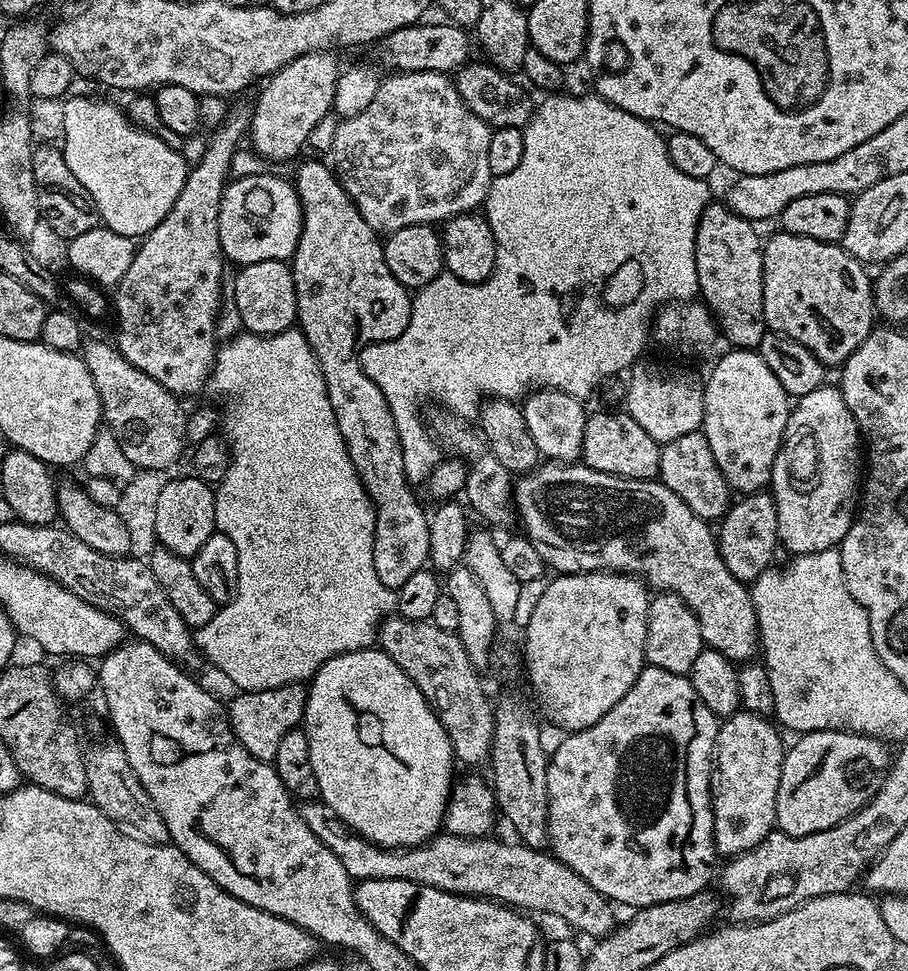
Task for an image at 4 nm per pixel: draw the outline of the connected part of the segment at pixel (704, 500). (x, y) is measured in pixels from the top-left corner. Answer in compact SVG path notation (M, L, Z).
M703 431L682 434L682 438L674 438L674 442L661 447L658 478L703 520L719 521L731 507L731 488L718 469L718 464L714 462L714 450L710 450L710 442L706 442Z

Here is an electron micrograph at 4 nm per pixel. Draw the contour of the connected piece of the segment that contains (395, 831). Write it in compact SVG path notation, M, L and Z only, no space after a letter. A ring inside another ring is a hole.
M376 646L338 654L318 669L307 690L302 727L310 742L310 766L318 778L319 799L348 828L380 848L417 848L433 839L448 808L454 757L444 727L402 666Z

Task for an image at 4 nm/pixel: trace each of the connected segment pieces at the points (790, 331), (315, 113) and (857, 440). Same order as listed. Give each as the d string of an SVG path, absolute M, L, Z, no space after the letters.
M777 231L777 236L772 236L763 241L764 249L764 323L771 331L777 332L779 336L786 338L794 338L794 342L798 342L802 346L806 346L806 350L810 350L810 354L818 357L826 366L843 365L845 360L850 358L850 354L854 354L854 350L858 350L858 346L862 346L862 342L869 334L872 333L874 327L874 280L861 261L855 260L850 253L839 243L827 244L826 242L818 242L814 238L802 238L798 234L790 234L789 232Z
M331 51L307 52L263 81L264 89L252 108L250 147L265 162L288 160L298 155L311 138L312 131L328 114L330 116L335 102L336 80L342 71L332 56L335 55Z
M839 387L810 390L791 405L770 491L776 500L783 551L805 556L835 548L846 538L862 496L862 437Z

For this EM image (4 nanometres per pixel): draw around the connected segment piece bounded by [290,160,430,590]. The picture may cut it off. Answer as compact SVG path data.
M308 160L297 170L296 180L294 179L294 187L304 215L304 229L290 261L296 291L296 318L300 331L308 339L308 345L320 359L322 378L326 382L330 406L334 410L342 442L346 442L346 450L352 459L354 470L359 474L362 486L372 500L374 571L378 573L382 586L395 590L428 564L429 513L426 508L424 512L419 498L412 493L413 485L404 470L404 451L398 436L398 426L386 402L386 394L382 394L380 387L364 373L358 357L364 345L379 344L381 340L397 340L404 333L412 317L413 297L409 289L404 288L402 282L394 278L394 274L390 274L381 237L366 222L366 218L362 218L356 203L348 197L340 184L340 177L325 164Z

